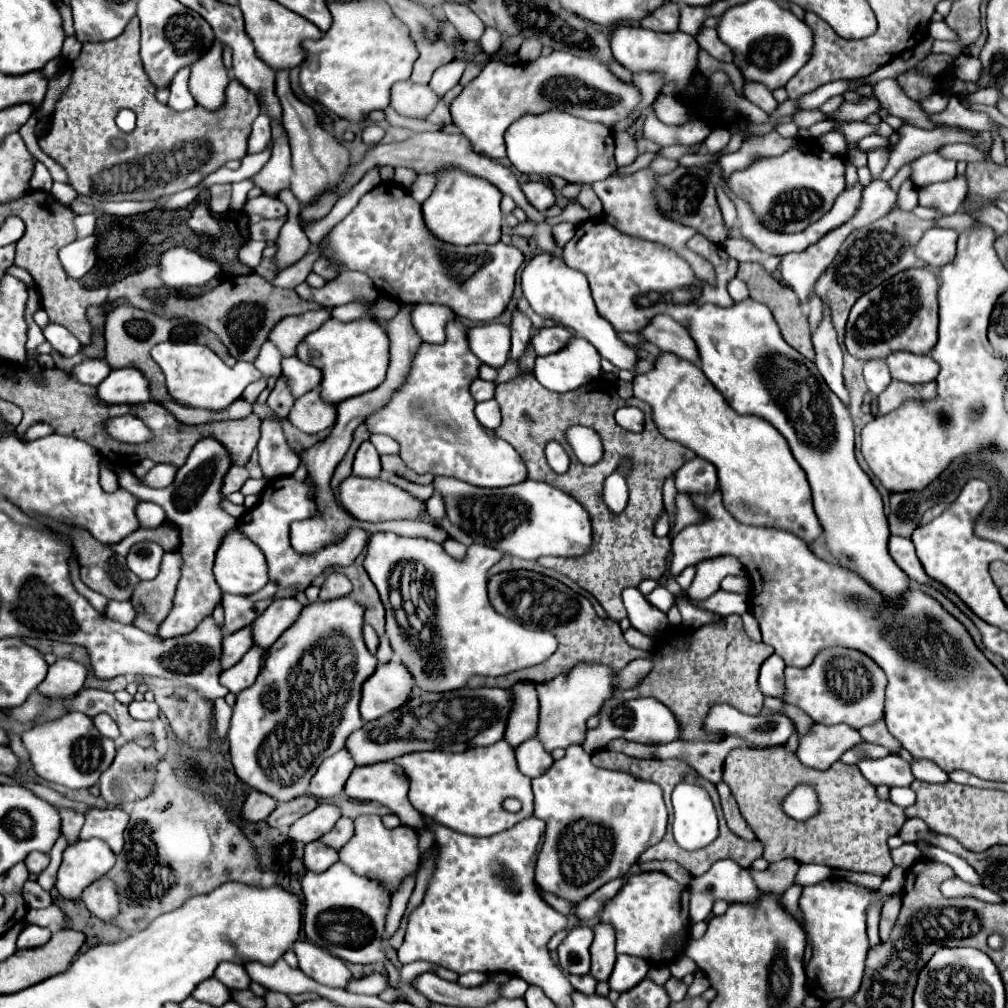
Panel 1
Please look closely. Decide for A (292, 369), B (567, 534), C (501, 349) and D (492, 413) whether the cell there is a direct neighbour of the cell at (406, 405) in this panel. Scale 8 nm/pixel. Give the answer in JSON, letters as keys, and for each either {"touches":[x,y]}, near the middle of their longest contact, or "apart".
{"A":"apart","B":{"touches":[479,486]},"C":{"touches":[471,349]},"D":{"touches":[479,421]}}

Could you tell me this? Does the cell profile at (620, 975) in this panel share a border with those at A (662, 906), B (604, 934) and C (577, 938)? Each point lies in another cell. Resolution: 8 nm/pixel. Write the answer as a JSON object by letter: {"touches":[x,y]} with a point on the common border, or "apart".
{"A":{"touches":[633,956]},"B":{"touches":[613,967]},"C":"apart"}

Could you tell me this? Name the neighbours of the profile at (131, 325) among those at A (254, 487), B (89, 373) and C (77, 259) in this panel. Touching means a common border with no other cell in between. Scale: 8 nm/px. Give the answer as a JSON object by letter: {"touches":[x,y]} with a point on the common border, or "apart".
{"A":"apart","B":{"touches":[108,363]},"C":"apart"}

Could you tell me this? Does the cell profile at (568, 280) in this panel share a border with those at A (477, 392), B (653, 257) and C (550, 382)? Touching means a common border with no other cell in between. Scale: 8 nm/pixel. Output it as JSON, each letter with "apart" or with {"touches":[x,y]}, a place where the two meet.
{"A":"apart","B":{"touches":[591,293]},"C":{"touches":[591,344]}}

